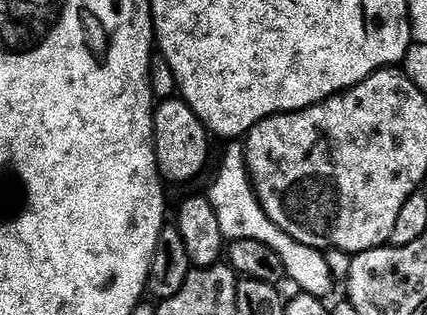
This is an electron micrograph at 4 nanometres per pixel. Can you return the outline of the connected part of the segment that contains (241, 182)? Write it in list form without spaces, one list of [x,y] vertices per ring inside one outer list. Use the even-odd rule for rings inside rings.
[[[235,143],[231,150],[223,157],[223,170],[215,177],[215,186],[209,190],[209,196],[215,202],[215,210],[221,219],[221,231],[224,238],[238,239],[240,237],[262,237],[269,239],[277,251],[285,259],[286,276],[292,277],[304,293],[311,293],[317,298],[327,299],[331,288],[337,285],[337,280],[331,274],[327,254],[321,248],[314,249],[311,245],[302,245],[294,241],[287,233],[278,229],[276,222],[269,216],[266,208],[261,204],[247,167],[247,158],[242,144]]]

